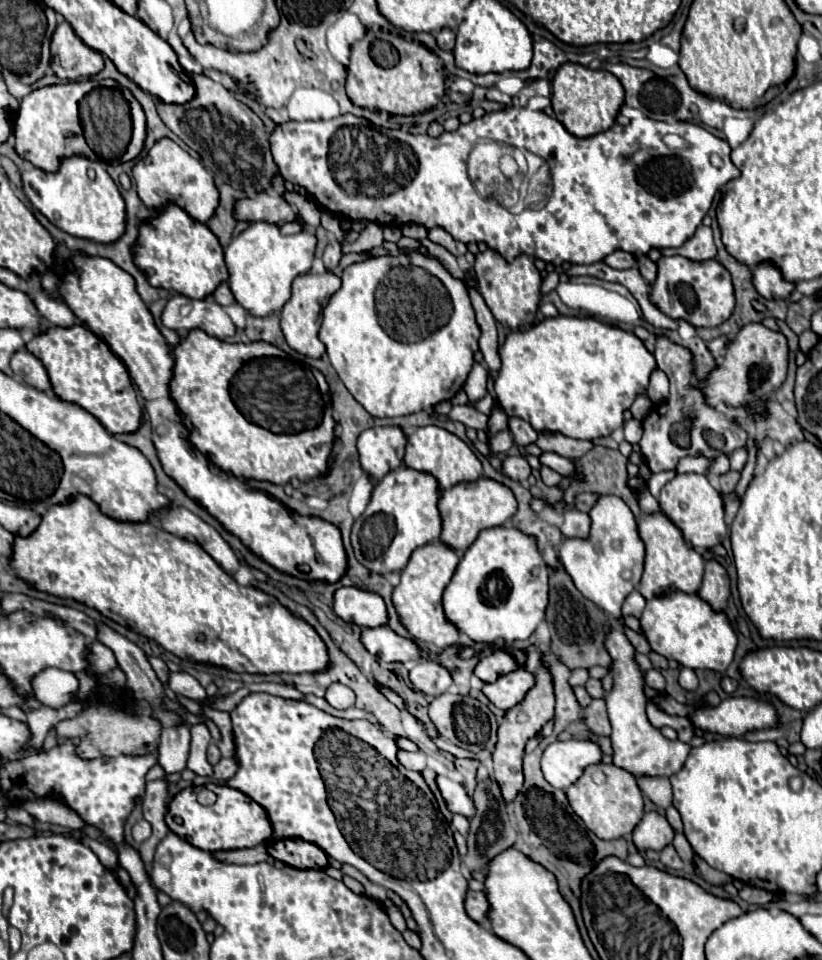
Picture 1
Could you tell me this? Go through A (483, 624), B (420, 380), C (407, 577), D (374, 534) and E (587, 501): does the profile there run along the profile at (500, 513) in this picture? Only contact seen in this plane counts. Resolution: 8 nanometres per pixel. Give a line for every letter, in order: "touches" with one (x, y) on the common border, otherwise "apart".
A: touches (481, 531)
B: apart
C: touches (451, 545)
D: touches (440, 514)
E: apart

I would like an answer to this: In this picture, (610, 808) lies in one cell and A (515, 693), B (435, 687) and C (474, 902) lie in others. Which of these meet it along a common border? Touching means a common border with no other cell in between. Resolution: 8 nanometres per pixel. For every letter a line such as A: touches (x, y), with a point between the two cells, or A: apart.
A: apart
B: apart
C: apart

